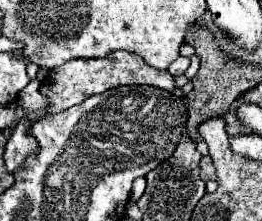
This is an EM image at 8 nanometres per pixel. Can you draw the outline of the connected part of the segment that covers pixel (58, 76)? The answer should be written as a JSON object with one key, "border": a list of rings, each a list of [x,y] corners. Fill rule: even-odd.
{"border":[[[116,51],[102,59],[76,59],[76,61],[68,61],[68,65],[52,69],[48,73],[48,77],[44,79],[40,91],[50,99],[50,111],[60,113],[72,105],[86,101],[90,95],[104,93],[104,91],[108,91],[112,87],[120,87],[120,85],[154,85],[154,87],[172,91],[174,79],[168,71],[158,71],[158,69],[150,67],[148,63],[142,61],[142,57],[136,57],[134,53]]]}

